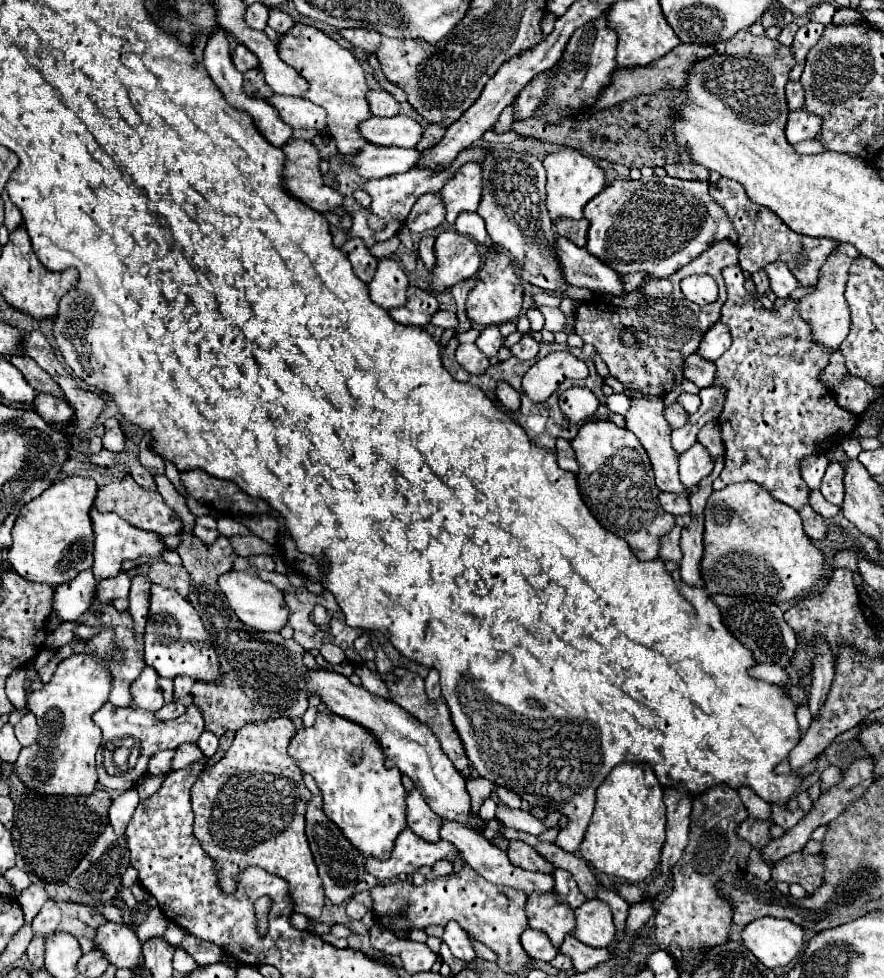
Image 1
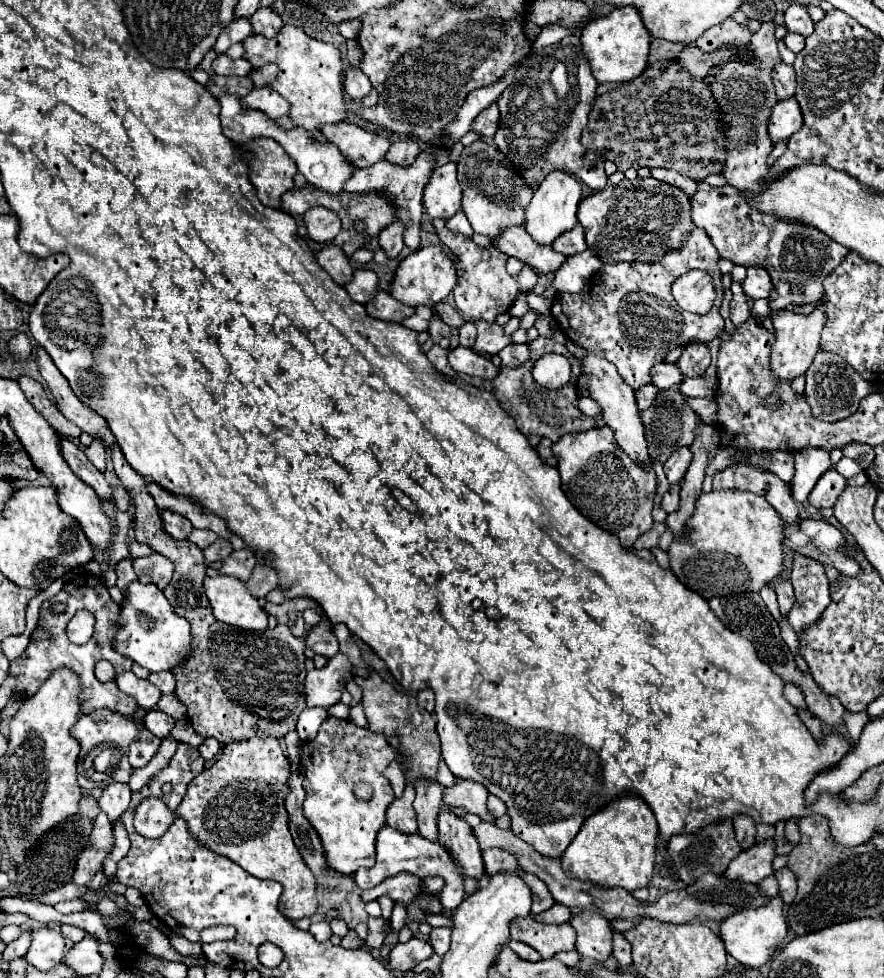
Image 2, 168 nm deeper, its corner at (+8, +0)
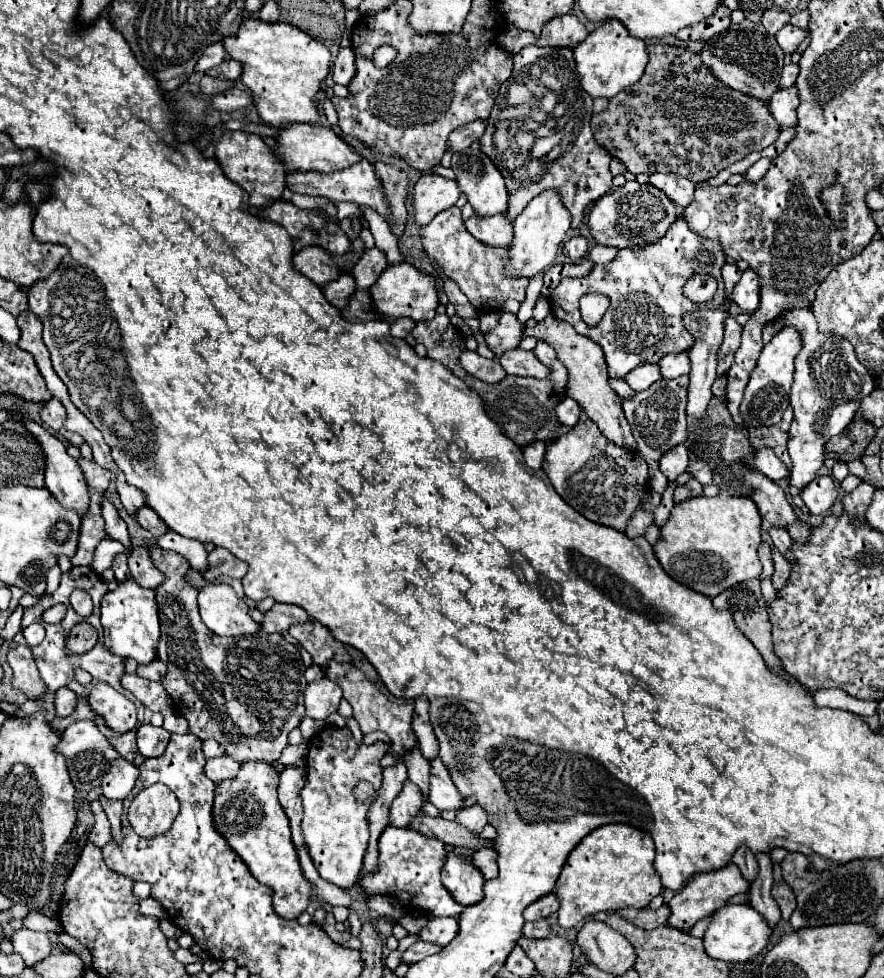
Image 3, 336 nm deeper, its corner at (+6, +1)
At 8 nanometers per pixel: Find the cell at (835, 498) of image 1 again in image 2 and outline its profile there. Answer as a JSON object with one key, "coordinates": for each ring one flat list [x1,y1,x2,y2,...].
{"coordinates":[[830,468,830,470,826,470,826,472,822,474,822,478,816,482,816,488,814,488,814,492,810,494,808,502,810,502,812,506,832,508,844,488,846,488,846,478,840,476,834,468]]}

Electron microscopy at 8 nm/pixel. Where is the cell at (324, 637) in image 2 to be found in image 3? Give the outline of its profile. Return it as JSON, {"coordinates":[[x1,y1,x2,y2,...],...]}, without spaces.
{"coordinates":[[274,603,274,607,264,613,264,619,262,619,260,627,262,627,266,633,286,635,292,625,304,623,304,621,310,621,310,615,308,615,304,609,294,607,294,605]]}

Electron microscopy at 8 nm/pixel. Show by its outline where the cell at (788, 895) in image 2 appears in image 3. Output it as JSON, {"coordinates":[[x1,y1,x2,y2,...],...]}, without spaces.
{"coordinates":[[786,883,774,885,774,887,772,887,772,897,774,897,774,901,780,905,782,919,790,919,792,911,796,909,796,897,794,897,794,891,792,891]]}

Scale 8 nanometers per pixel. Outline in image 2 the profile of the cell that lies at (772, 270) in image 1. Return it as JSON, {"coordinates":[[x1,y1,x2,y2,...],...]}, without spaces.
{"coordinates":[[752,266,748,268,748,276,746,280,742,282,744,286,744,292,758,300,758,298,770,298,772,294,772,280,770,280,770,274,766,268,760,268,760,266]]}

